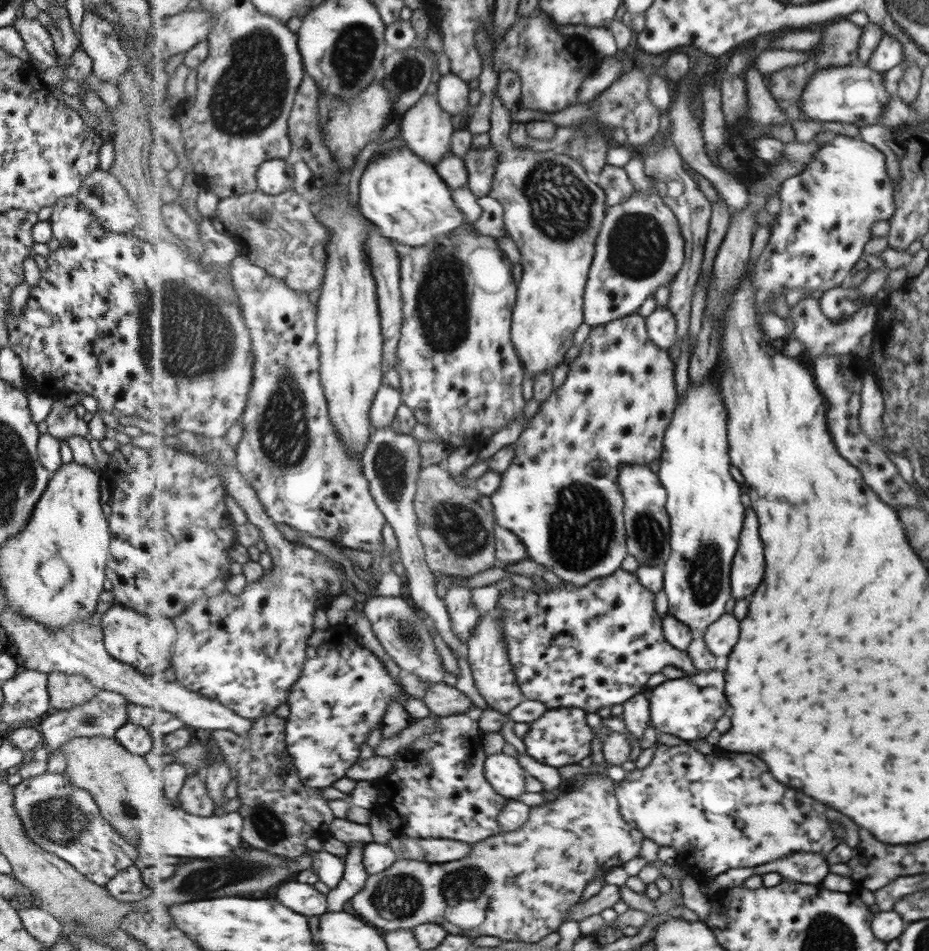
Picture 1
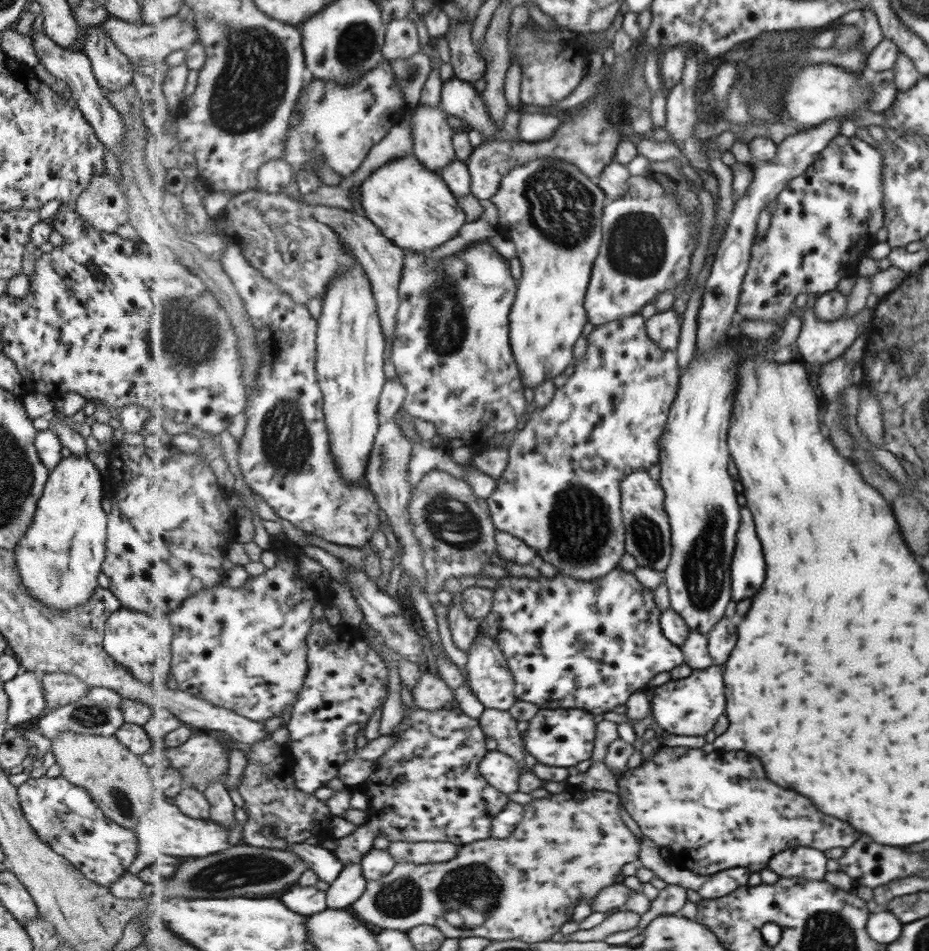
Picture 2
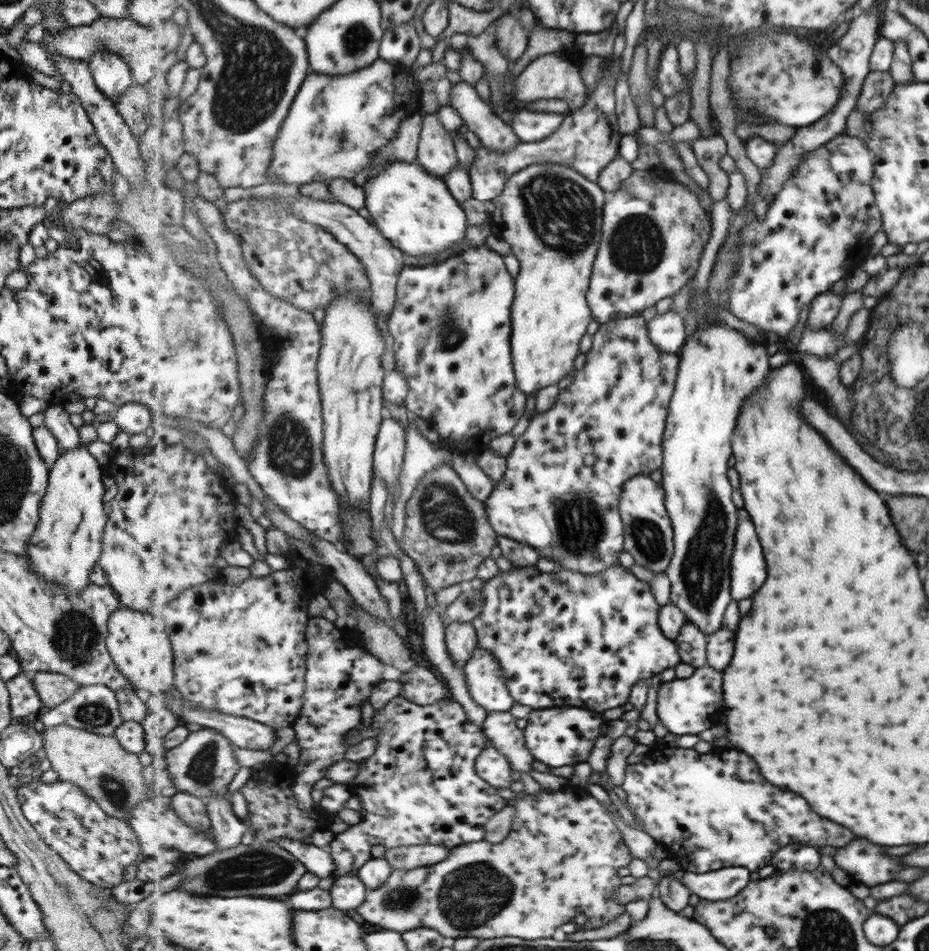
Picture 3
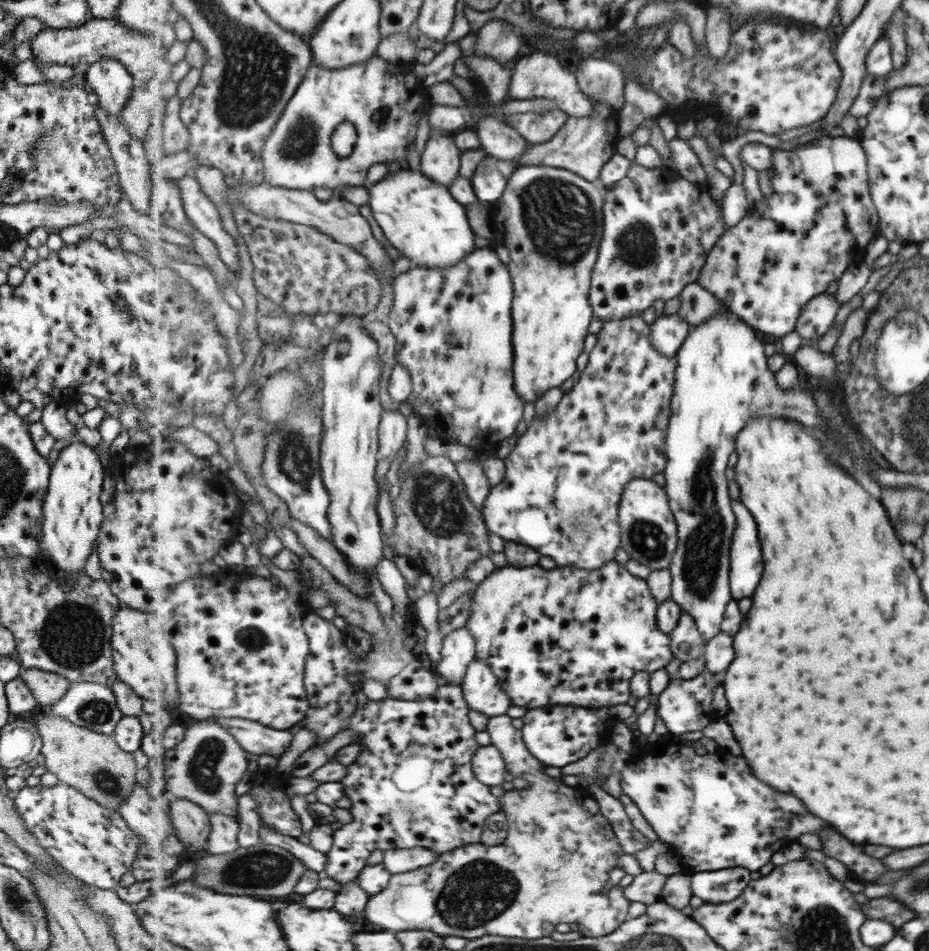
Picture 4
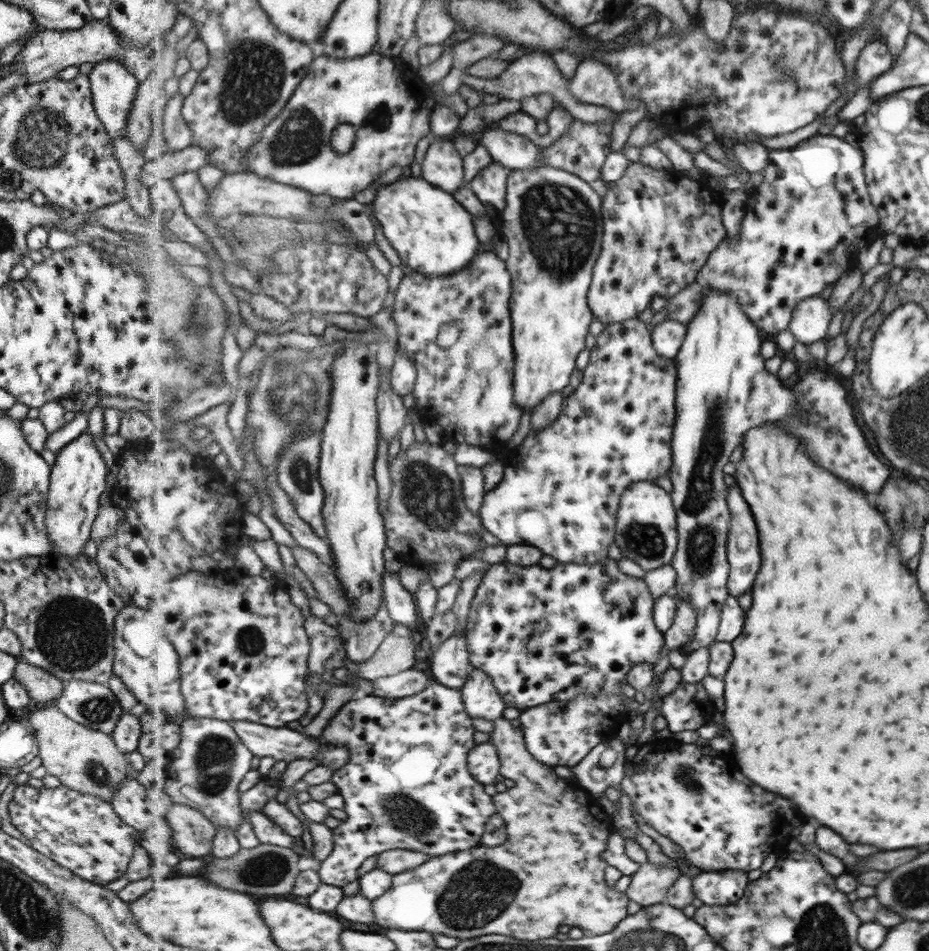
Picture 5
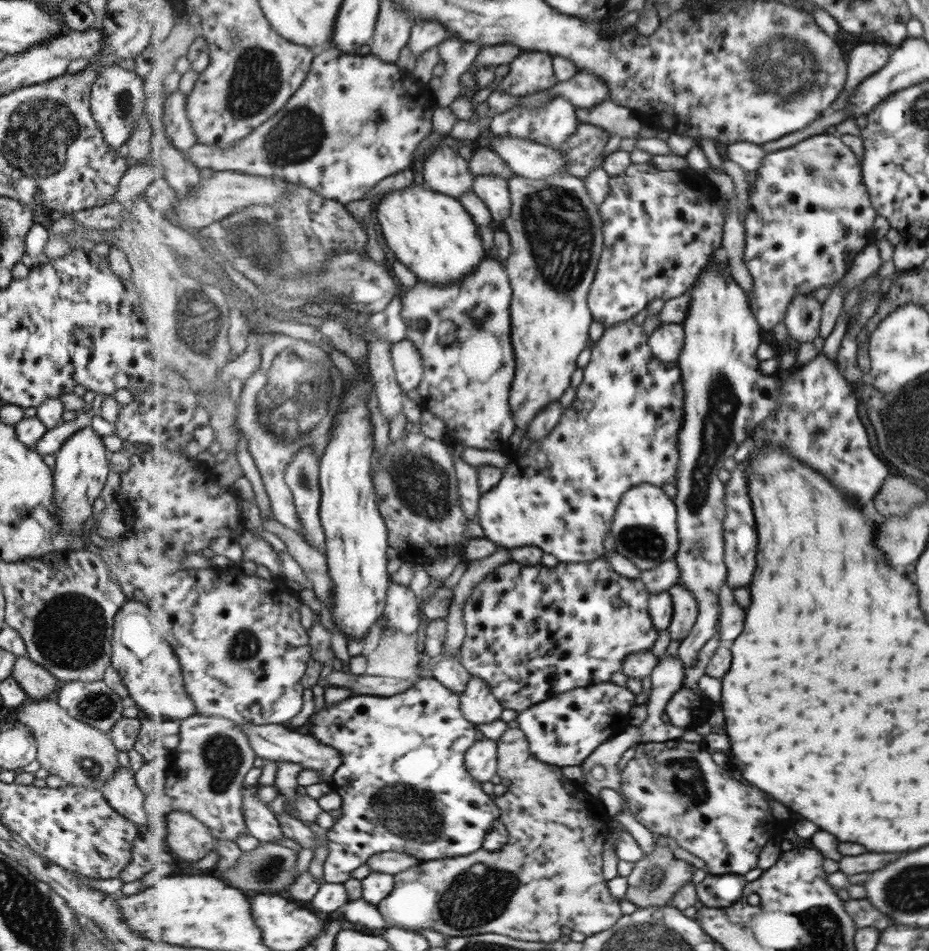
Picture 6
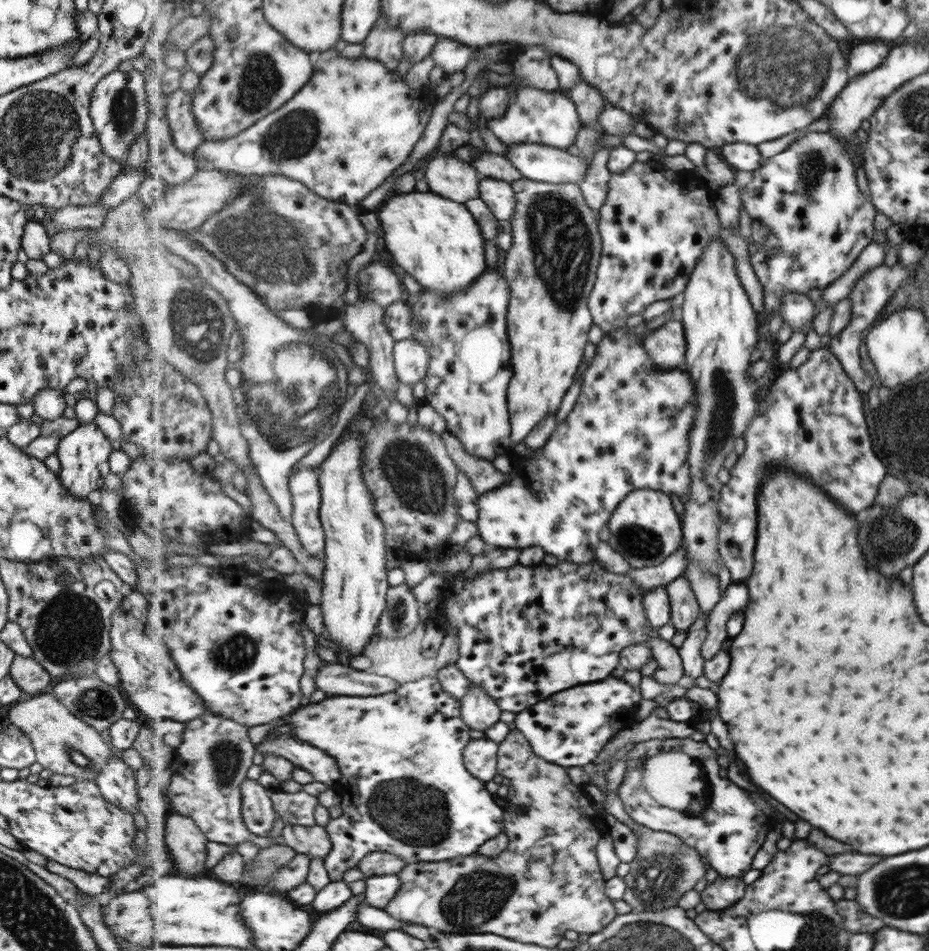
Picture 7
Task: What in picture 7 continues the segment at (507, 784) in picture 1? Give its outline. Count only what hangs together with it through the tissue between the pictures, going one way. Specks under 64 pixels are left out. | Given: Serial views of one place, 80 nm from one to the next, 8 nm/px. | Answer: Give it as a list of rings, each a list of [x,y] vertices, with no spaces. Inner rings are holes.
[[[485,737],[473,739],[464,750],[464,761],[467,763],[469,772],[482,781],[493,780],[499,773],[499,750],[500,743],[493,742],[493,739]]]

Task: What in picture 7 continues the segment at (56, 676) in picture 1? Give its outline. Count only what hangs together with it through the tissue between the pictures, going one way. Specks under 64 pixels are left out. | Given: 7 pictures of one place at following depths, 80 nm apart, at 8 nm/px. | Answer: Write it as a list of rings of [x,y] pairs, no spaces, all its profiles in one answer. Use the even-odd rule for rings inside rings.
[[[14,655],[12,658],[8,676],[22,690],[24,696],[50,692],[54,681],[35,659],[21,655]]]

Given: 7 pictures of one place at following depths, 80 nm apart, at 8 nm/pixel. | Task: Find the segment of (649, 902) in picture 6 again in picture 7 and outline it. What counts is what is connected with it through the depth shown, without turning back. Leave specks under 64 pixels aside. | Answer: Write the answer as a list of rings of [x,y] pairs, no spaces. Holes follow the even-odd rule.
[[[621,814],[619,821],[635,832],[639,838],[639,856],[630,863],[630,871],[623,878],[626,883],[624,900],[631,904],[635,911],[659,912],[679,905],[685,892],[693,890],[699,880],[707,876],[705,856],[701,856],[691,845],[685,844],[679,836],[669,832],[657,832],[639,824],[629,816]]]

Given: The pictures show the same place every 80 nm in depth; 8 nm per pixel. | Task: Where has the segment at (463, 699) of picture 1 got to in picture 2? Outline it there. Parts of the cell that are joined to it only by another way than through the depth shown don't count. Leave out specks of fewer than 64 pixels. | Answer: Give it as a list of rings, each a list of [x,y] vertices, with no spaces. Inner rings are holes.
[[[422,672],[419,684],[411,693],[414,704],[419,709],[434,711],[459,707],[454,690],[433,672]]]

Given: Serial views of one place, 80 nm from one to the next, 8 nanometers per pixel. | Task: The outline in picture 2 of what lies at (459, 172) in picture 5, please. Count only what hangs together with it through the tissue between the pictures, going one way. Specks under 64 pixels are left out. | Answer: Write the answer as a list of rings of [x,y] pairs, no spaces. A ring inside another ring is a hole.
[[[426,105],[412,110],[412,127],[415,144],[415,157],[424,163],[429,170],[441,172],[456,160],[454,134],[448,113],[437,105]]]

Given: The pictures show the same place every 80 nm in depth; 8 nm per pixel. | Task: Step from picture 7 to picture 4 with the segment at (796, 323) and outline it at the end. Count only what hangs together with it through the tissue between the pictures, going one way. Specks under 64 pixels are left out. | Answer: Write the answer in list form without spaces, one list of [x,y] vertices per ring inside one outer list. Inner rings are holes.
[[[826,294],[812,298],[804,306],[800,320],[796,324],[795,331],[799,334],[802,343],[817,341],[820,336],[823,336],[832,326],[835,313],[841,305],[833,296]]]

